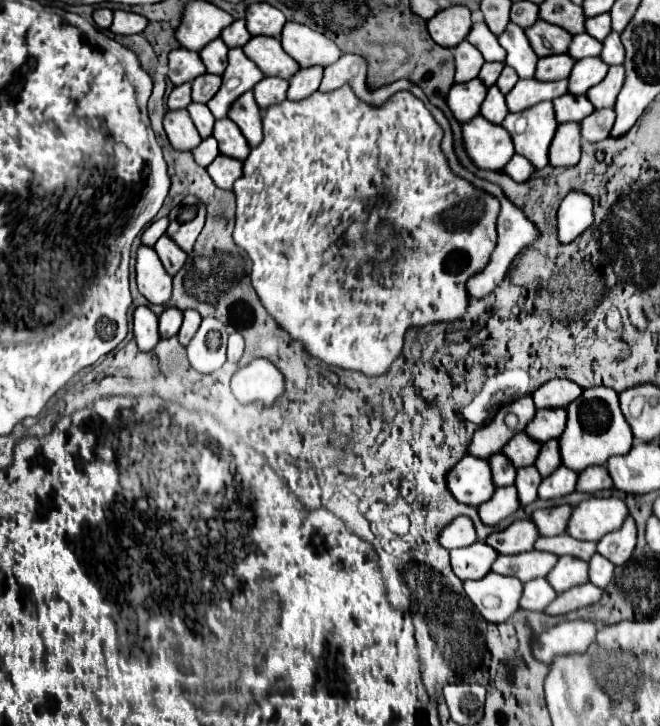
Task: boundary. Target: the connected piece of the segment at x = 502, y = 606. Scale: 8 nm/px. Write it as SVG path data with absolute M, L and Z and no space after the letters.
M490 572L480 580L466 580L464 592L478 612L494 624L506 622L518 608L524 584L514 576Z

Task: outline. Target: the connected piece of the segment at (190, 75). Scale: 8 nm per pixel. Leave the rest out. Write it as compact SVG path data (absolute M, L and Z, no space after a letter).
M178 48L170 52L170 70L168 70L168 78L172 84L184 84L184 82L192 82L196 76L204 74L206 68L200 60L200 56L196 52L190 52L186 48Z

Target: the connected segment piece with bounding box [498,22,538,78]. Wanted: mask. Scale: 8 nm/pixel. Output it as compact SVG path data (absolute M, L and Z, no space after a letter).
M510 22L508 28L498 36L498 40L508 52L506 64L510 64L518 72L520 78L534 78L538 56L530 48L524 28L518 28L518 24Z

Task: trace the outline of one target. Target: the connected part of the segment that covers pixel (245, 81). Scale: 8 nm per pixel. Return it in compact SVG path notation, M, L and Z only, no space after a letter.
M230 48L228 66L222 74L222 86L206 106L210 108L216 120L224 118L230 104L244 92L252 90L254 84L260 82L262 78L264 78L262 70L254 66L254 62L242 52L242 48Z

